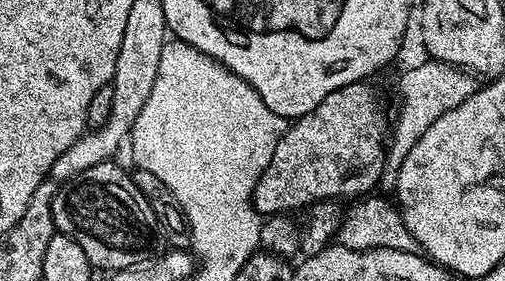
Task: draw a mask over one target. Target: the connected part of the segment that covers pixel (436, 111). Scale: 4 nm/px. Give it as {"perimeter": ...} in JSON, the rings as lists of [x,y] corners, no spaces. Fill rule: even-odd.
{"perimeter":[[[424,59],[421,65],[408,69],[400,77],[400,110],[396,113],[396,121],[391,122],[390,136],[386,141],[386,165],[389,170],[400,168],[402,159],[410,155],[410,147],[426,135],[426,131],[446,111],[454,111],[458,103],[462,103],[470,95],[474,95],[478,81],[473,74],[462,70],[457,65],[447,65],[441,61]]]}

